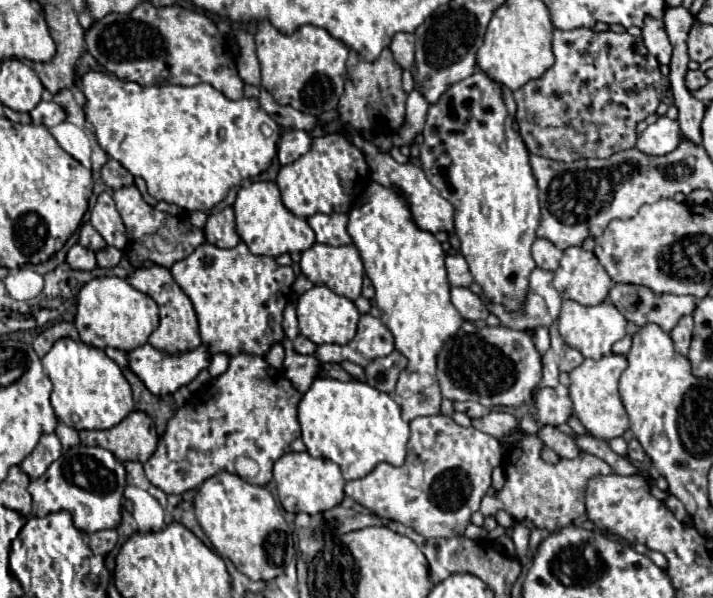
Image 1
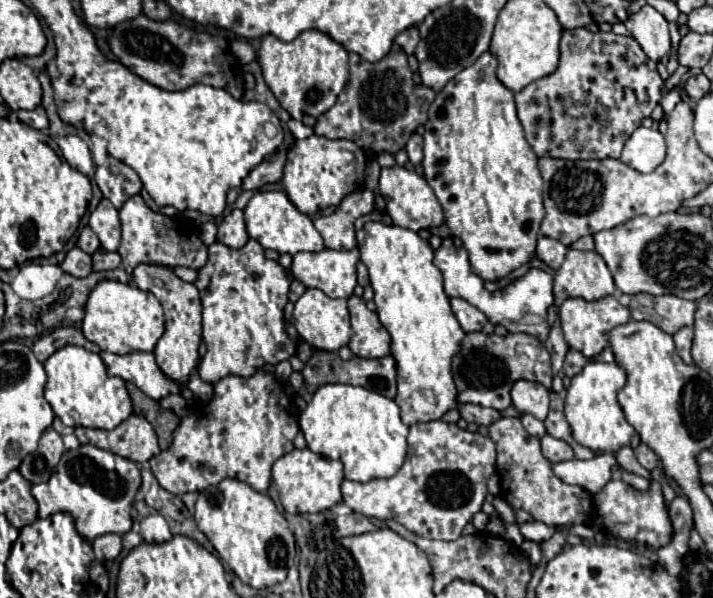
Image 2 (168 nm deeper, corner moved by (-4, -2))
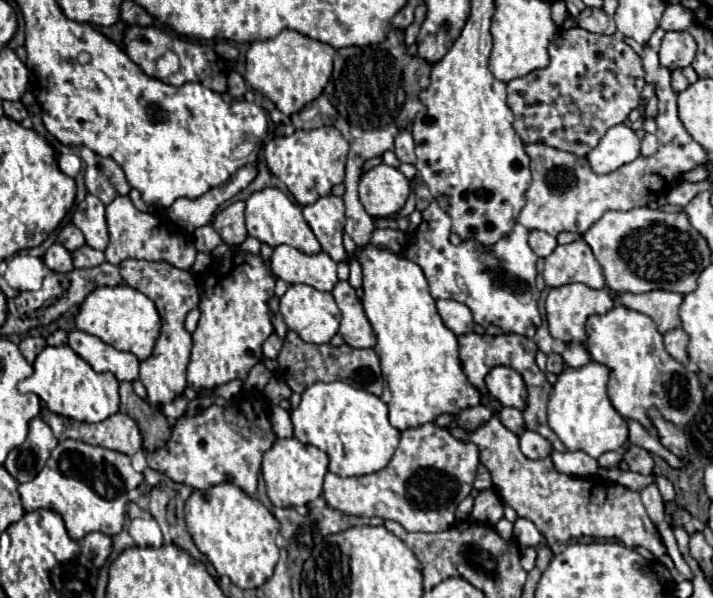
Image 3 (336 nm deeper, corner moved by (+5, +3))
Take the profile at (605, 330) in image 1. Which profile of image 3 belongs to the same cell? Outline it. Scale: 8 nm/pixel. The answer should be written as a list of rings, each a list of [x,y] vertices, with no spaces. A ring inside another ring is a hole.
[[[571,283],[571,285],[563,285],[563,287],[555,287],[549,289],[547,301],[547,323],[549,323],[549,331],[555,339],[563,341],[563,343],[585,343],[587,341],[587,331],[585,331],[585,323],[591,315],[605,315],[613,309],[613,299],[611,295],[601,289],[591,289],[583,283]]]

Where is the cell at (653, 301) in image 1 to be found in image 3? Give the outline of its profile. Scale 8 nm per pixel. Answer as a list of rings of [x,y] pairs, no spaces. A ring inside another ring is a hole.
[[[649,291],[649,293],[641,293],[641,295],[635,295],[635,293],[623,293],[619,297],[619,303],[627,309],[633,309],[633,311],[639,311],[639,313],[645,313],[649,315],[661,333],[669,331],[669,329],[675,329],[681,325],[681,319],[679,319],[679,307],[683,303],[683,297],[673,293],[673,291]]]

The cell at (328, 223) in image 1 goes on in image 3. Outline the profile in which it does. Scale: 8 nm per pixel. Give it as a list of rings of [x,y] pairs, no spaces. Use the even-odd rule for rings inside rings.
[[[337,195],[321,197],[313,205],[303,207],[303,217],[313,229],[325,253],[329,253],[337,263],[349,261],[349,255],[343,247],[343,233],[345,233],[343,197],[337,197]]]

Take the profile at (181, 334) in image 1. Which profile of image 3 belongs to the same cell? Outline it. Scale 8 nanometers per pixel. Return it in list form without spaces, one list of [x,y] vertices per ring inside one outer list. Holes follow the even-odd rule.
[[[125,259],[125,263],[121,263],[119,269],[121,269],[121,277],[125,279],[125,283],[139,289],[143,295],[147,295],[159,311],[161,335],[157,337],[153,353],[145,361],[141,361],[139,379],[147,387],[149,403],[171,401],[177,395],[181,395],[185,385],[187,385],[185,373],[187,373],[187,365],[189,365],[193,339],[185,329],[185,315],[191,309],[195,309],[199,303],[197,279],[189,271],[181,271],[181,269],[177,269],[165,261],[149,263],[149,261]]]

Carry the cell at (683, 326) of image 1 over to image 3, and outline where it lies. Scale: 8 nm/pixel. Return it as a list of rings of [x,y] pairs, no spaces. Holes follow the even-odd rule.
[[[677,327],[677,329],[671,329],[671,331],[667,331],[665,335],[663,335],[663,339],[665,339],[665,349],[667,349],[667,353],[673,357],[673,359],[677,359],[679,363],[683,363],[683,365],[687,365],[687,361],[689,361],[689,357],[687,357],[687,343],[689,343],[689,335],[681,329],[681,327]]]

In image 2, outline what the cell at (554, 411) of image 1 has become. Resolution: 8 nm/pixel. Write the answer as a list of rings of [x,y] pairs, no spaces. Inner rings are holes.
[[[516,380],[510,390],[510,396],[518,412],[532,414],[538,420],[546,418],[550,400],[548,400],[548,388],[544,388],[542,384],[528,382],[528,380]]]

